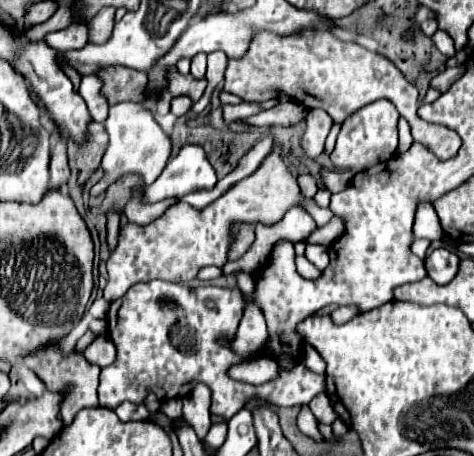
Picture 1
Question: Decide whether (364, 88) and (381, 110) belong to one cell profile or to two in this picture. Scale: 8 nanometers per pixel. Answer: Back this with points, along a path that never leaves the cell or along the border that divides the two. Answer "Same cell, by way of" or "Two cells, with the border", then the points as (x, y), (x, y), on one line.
Two cells, with the border (341, 124), (358, 109), (380, 99), (391, 101), (401, 116)

